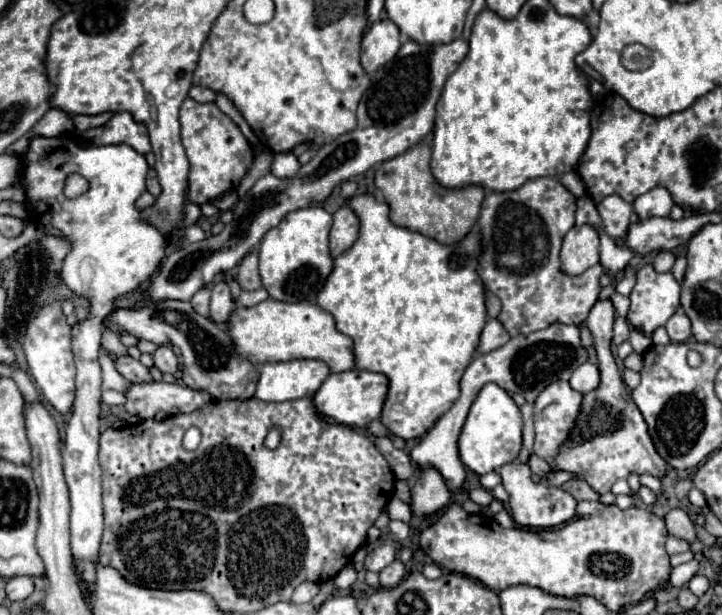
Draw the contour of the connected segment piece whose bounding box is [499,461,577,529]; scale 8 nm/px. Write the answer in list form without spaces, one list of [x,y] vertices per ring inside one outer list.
[[[509,463],[499,469],[499,475],[503,479],[503,487],[509,493],[509,509],[511,517],[517,525],[521,527],[531,527],[531,529],[551,529],[559,527],[575,517],[575,505],[577,501],[565,493],[561,487],[547,487],[547,485],[535,485],[531,481],[531,469],[529,465],[523,463]]]

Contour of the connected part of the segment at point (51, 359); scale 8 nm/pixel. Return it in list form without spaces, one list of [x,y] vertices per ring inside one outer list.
[[[55,301],[51,305],[45,305],[35,319],[27,325],[25,337],[23,337],[23,351],[29,363],[29,371],[35,379],[35,383],[41,387],[45,399],[59,411],[67,413],[73,407],[75,399],[75,361],[71,347],[71,327],[61,313],[63,301]]]

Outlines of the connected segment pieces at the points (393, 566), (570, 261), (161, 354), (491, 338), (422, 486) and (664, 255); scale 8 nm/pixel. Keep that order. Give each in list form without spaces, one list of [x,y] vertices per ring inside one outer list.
[[[395,559],[395,561],[393,561],[393,563],[389,563],[383,571],[379,571],[381,587],[387,587],[387,589],[395,587],[395,585],[401,581],[403,573],[405,573],[405,565],[403,565],[399,559]]]
[[[575,225],[565,237],[561,247],[561,271],[567,275],[581,275],[599,263],[599,235],[589,225]]]
[[[161,345],[161,347],[153,353],[153,359],[155,359],[155,367],[157,367],[161,373],[177,373],[179,361],[177,361],[177,355],[173,353],[173,349]]]
[[[489,319],[487,325],[483,327],[481,333],[481,341],[479,341],[479,353],[489,353],[501,345],[505,345],[511,337],[507,335],[507,331],[503,329],[503,325],[497,319]]]
[[[425,469],[411,489],[411,511],[419,517],[429,517],[449,505],[451,493],[443,477],[435,469]]]
[[[659,251],[659,253],[657,253],[657,257],[653,259],[653,267],[655,267],[655,271],[659,271],[659,273],[671,271],[671,267],[673,267],[675,259],[677,259],[677,255],[675,255],[675,253],[671,253],[671,251]]]

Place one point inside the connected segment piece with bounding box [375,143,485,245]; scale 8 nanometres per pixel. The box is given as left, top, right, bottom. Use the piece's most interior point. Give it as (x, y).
(417, 201)

